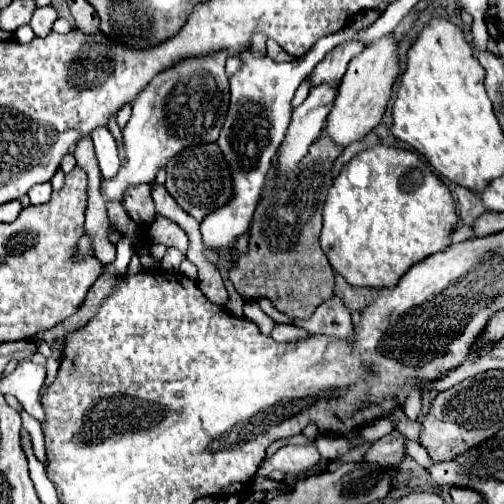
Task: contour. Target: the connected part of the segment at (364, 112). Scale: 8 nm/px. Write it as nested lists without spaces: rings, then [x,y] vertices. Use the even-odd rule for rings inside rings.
[[[389,36],[365,46],[361,56],[355,56],[349,62],[347,72],[341,80],[341,88],[337,90],[333,110],[329,112],[325,128],[323,128],[337,146],[347,148],[353,142],[363,140],[381,122],[381,116],[389,102],[391,86],[393,86],[397,74],[399,74],[397,42],[393,42]]]

